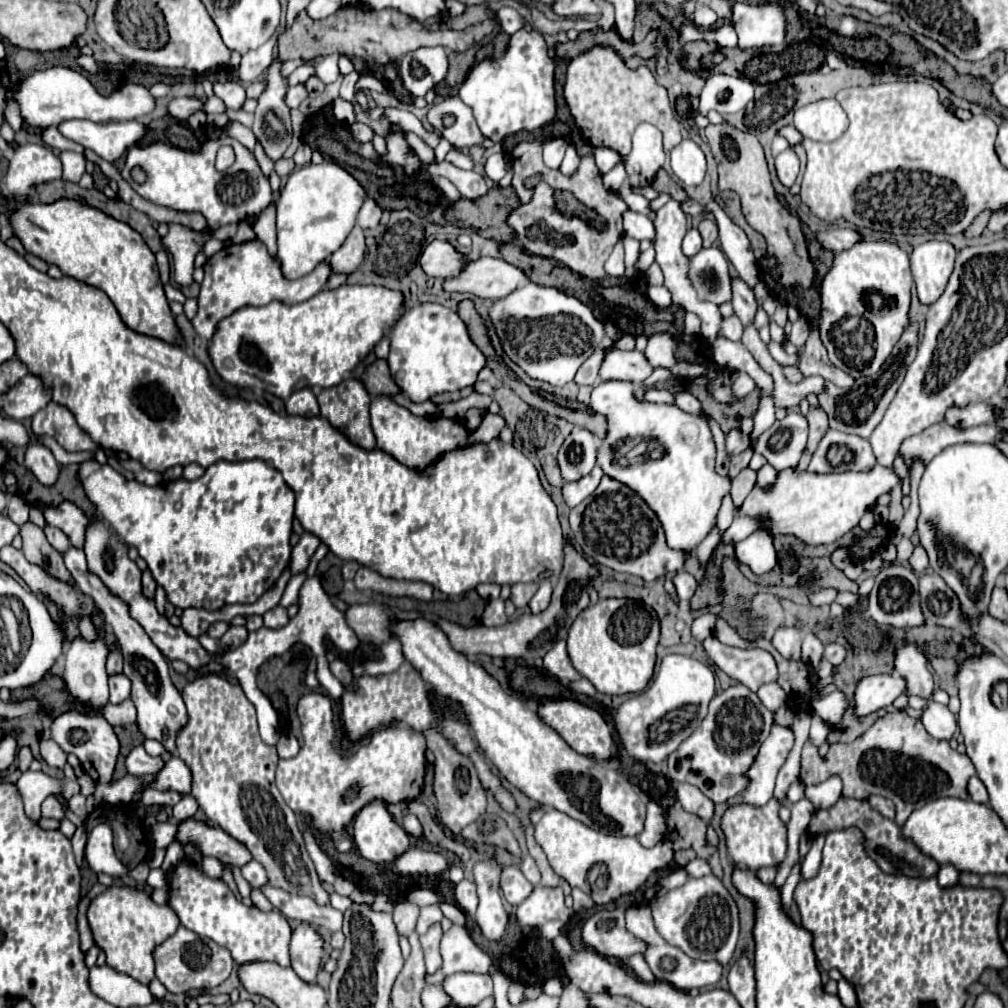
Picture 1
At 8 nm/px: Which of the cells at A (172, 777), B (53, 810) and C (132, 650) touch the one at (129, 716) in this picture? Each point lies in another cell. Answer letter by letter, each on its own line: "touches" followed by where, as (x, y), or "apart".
A: apart
B: apart
C: touches (136, 710)

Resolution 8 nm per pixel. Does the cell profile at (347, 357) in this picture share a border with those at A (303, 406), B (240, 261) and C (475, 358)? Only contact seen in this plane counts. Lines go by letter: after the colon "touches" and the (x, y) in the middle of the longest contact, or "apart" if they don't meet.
A: touches (299, 389)
B: touches (260, 306)
C: touches (395, 321)

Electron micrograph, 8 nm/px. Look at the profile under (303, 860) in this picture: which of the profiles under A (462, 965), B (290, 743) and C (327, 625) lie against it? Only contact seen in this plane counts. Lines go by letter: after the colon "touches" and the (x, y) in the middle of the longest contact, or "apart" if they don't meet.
A: apart
B: touches (277, 752)
C: touches (255, 716)

